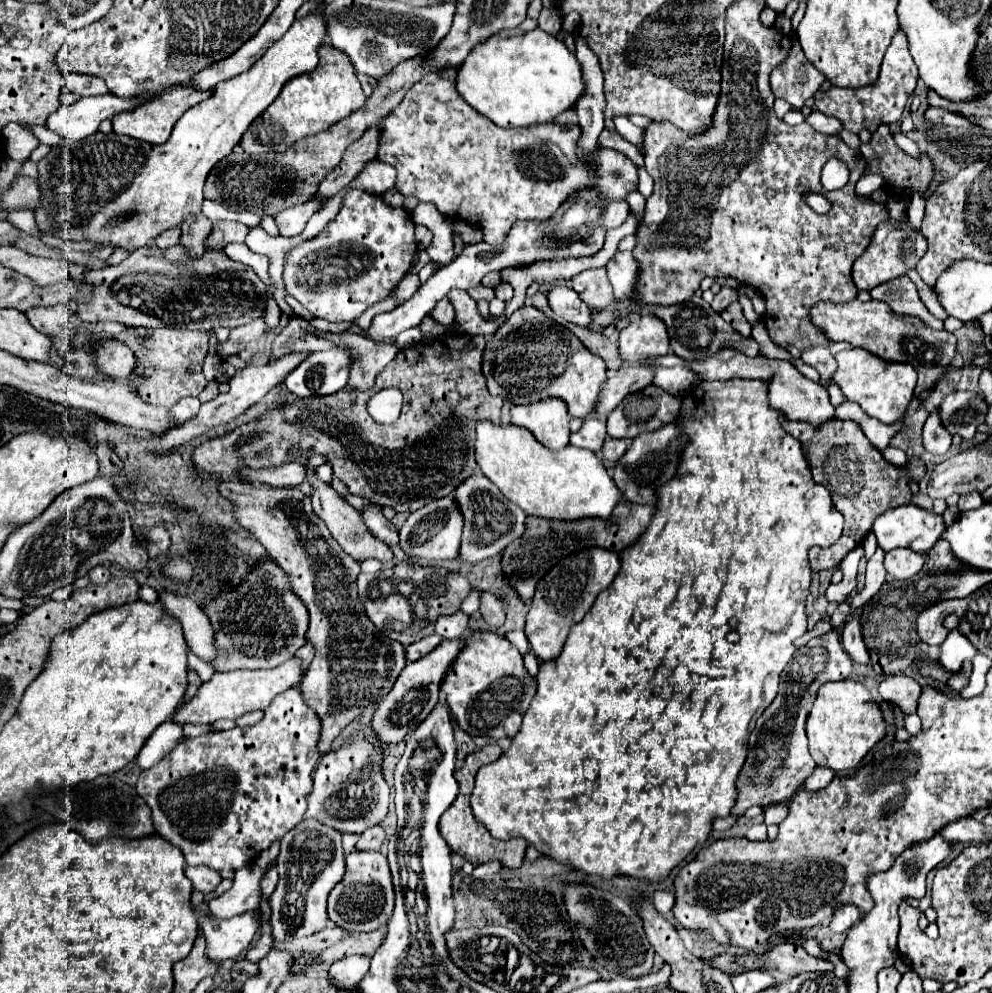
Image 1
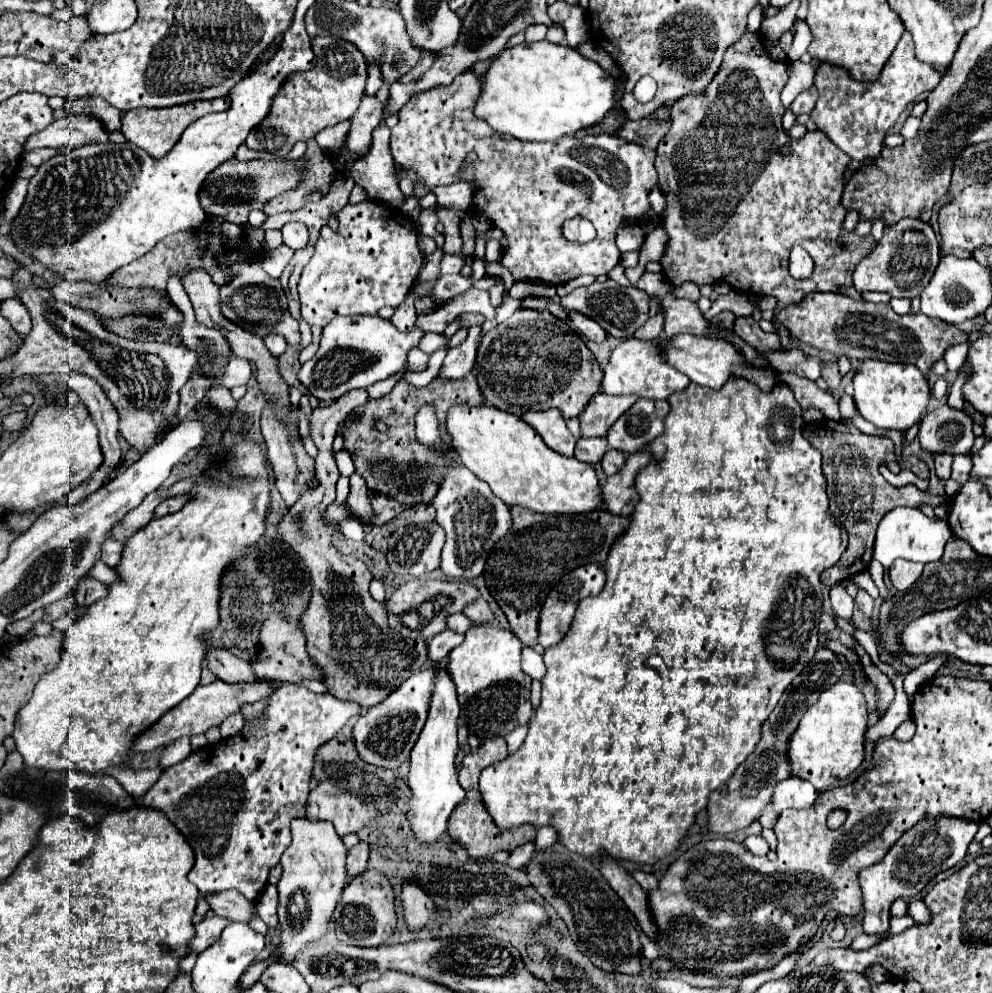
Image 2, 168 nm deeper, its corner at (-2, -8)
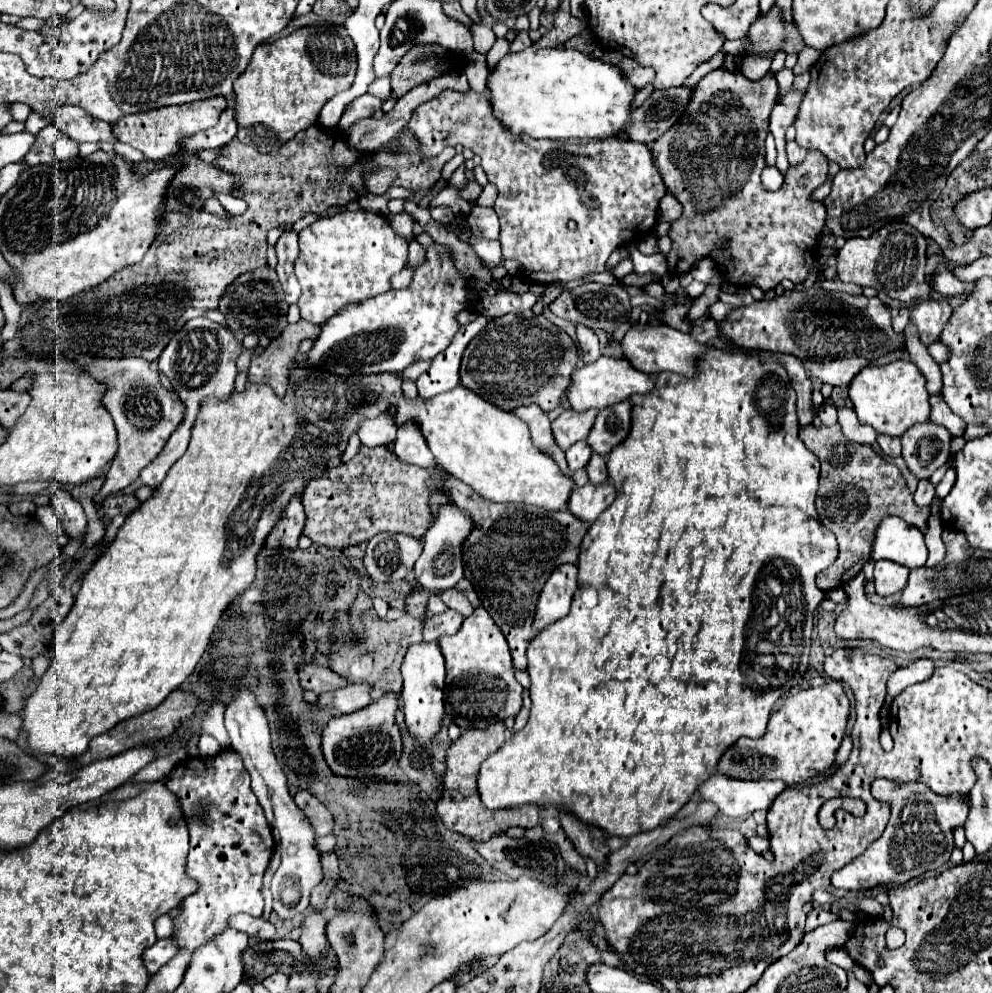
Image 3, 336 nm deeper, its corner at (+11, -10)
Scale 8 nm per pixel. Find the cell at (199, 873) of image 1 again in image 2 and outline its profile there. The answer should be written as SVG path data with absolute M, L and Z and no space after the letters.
M236 889L218 893L218 897L210 897L210 907L216 915L226 917L230 921L238 921L238 923L250 923L250 919L258 915L254 903L242 897Z

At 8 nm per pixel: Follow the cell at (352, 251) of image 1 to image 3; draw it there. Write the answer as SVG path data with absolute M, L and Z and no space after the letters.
M359 209L359 211L341 211L341 213L335 213L333 217L319 217L315 223L311 223L309 227L305 227L303 231L299 231L299 259L295 261L295 275L297 275L297 281L301 285L301 297L297 301L297 307L301 311L301 319L309 321L309 323L319 323L323 325L325 319L329 319L329 315L335 315L339 309L343 309L345 305L349 303L359 303L359 301L365 301L365 299L371 299L371 297L377 297L377 295L383 295L385 291L391 289L391 277L397 275L405 265L407 265L407 241L403 237L399 237L391 225L389 225L389 219L381 213L371 213L371 211L365 211L365 209Z

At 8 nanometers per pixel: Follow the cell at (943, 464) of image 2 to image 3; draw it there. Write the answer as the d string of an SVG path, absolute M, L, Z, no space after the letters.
M921 479L919 481L919 487L915 491L915 503L917 505L929 505L935 497L935 489L933 489L933 483L929 479Z

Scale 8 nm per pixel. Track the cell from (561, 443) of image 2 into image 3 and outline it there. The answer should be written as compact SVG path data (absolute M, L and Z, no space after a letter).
M527 405L527 407L517 407L515 409L515 415L521 417L527 425L529 425L529 431L531 431L531 439L533 439L533 445L555 459L555 463L559 467L563 467L563 473L565 475L571 475L567 463L565 463L565 453L557 447L555 439L553 439L553 431L551 431L551 421L547 419L547 415L537 407L537 405Z

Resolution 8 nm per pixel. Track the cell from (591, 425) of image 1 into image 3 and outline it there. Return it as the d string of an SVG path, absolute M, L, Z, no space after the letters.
M579 441L579 443L575 443L573 447L569 447L569 449L565 451L569 469L571 469L571 471L577 471L577 469L585 467L585 465L589 463L589 457L591 457L591 453L593 453L593 451L591 451L589 443L585 443L585 441Z

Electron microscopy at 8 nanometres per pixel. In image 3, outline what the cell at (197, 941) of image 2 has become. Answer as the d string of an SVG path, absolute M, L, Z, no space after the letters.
M159 939L153 947L149 947L145 953L143 953L143 961L145 961L145 967L147 971L153 975L157 973L165 963L169 963L175 955L177 955L179 947L175 945L175 939Z

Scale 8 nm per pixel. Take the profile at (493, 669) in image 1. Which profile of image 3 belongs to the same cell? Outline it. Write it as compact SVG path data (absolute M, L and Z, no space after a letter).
M477 607L455 635L441 637L439 647L447 665L445 711L461 731L485 729L519 713L523 687L513 675L509 645L483 607Z

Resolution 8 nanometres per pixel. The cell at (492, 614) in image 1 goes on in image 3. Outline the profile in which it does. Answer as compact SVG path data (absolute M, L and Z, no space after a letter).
M455 589L443 591L443 593L441 593L441 599L443 599L443 603L445 603L449 609L455 609L455 611L461 613L463 617L467 617L469 613L473 613L471 603L467 601L467 597L465 597L461 591L455 591Z

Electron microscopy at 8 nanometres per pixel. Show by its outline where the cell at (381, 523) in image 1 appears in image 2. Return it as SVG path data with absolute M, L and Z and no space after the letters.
M358 473L350 475L350 495L346 501L350 501L350 509L356 513L370 513L370 501L366 501L366 481L358 477Z

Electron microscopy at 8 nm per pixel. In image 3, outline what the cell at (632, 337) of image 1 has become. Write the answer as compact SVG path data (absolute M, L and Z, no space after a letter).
M601 355L595 363L583 365L573 373L573 383L567 391L567 401L573 409L585 411L585 409L605 409L619 401L629 399L635 393L649 393L653 389L655 379L643 371L637 371L631 367L631 363L625 357L607 357Z

